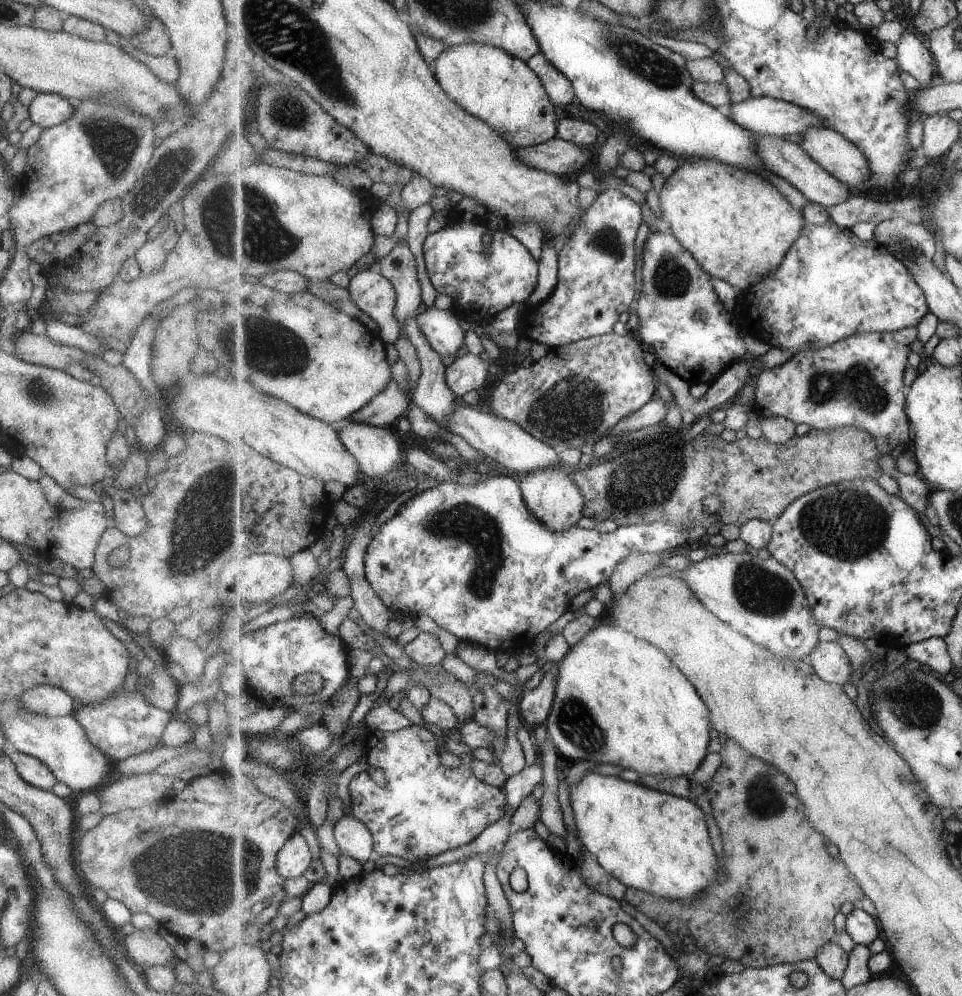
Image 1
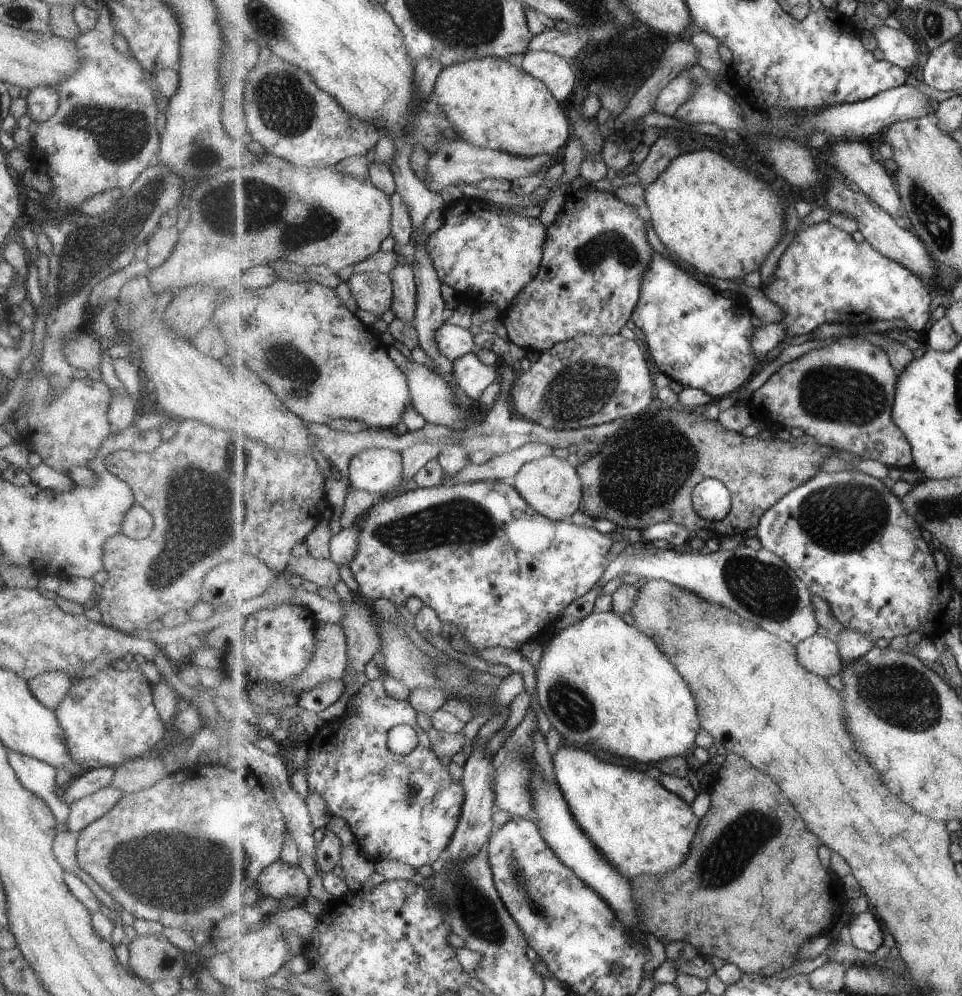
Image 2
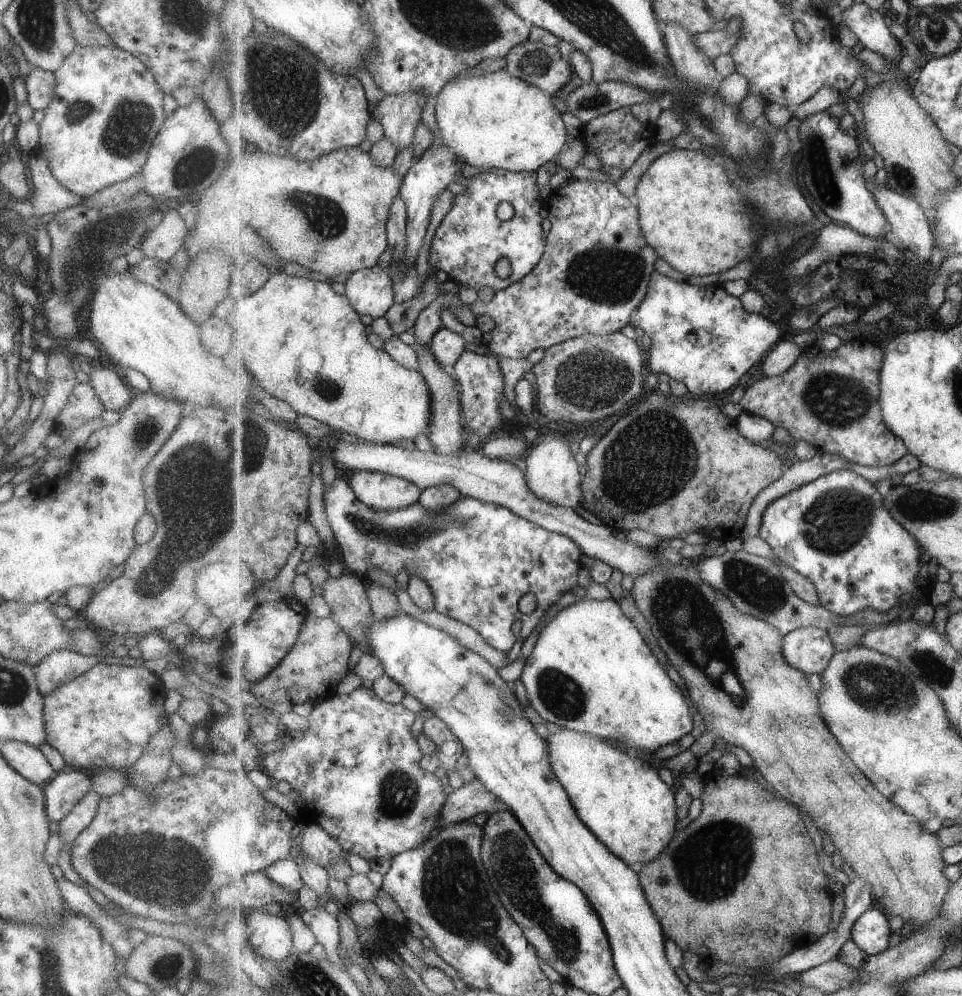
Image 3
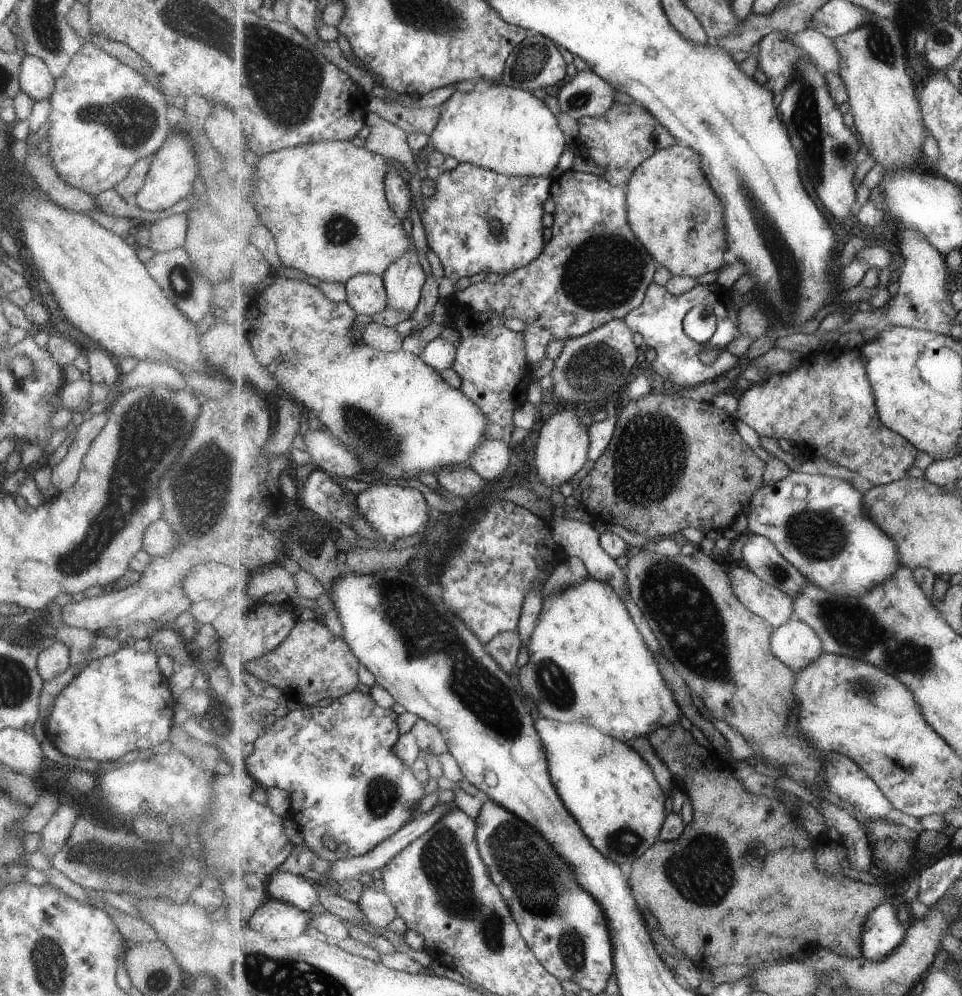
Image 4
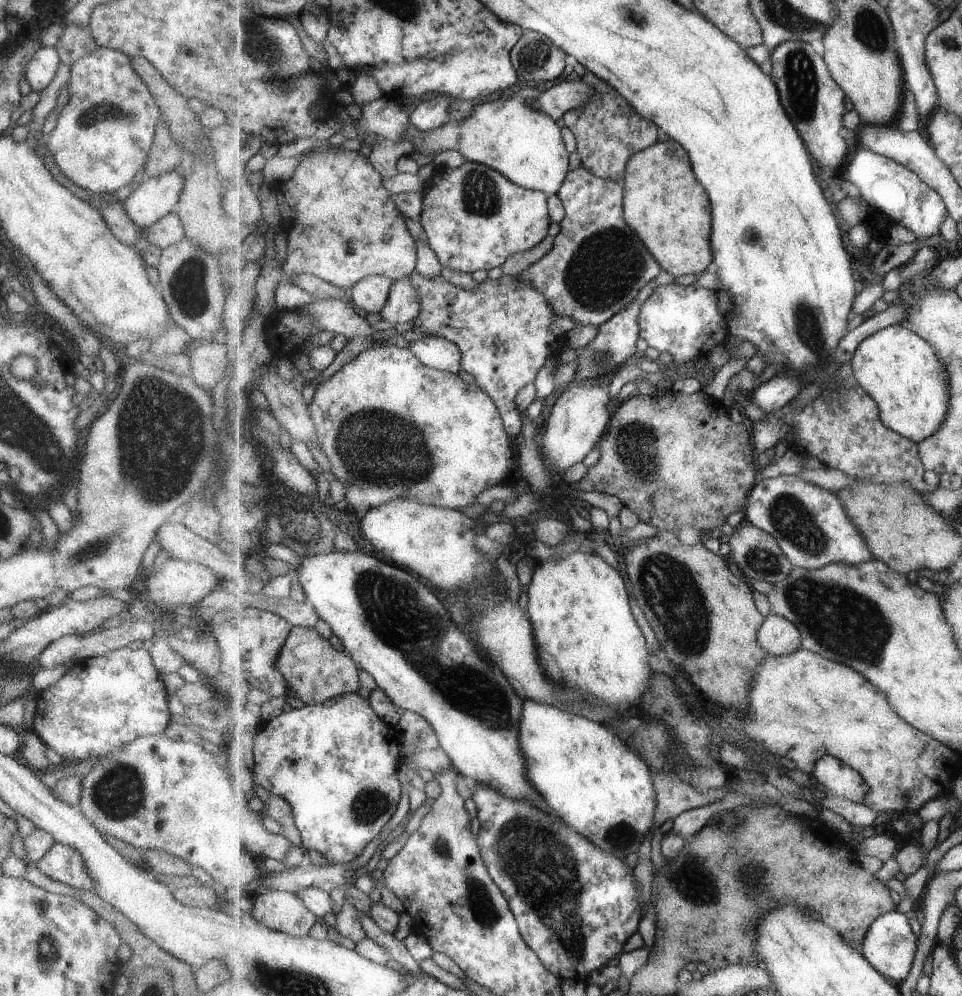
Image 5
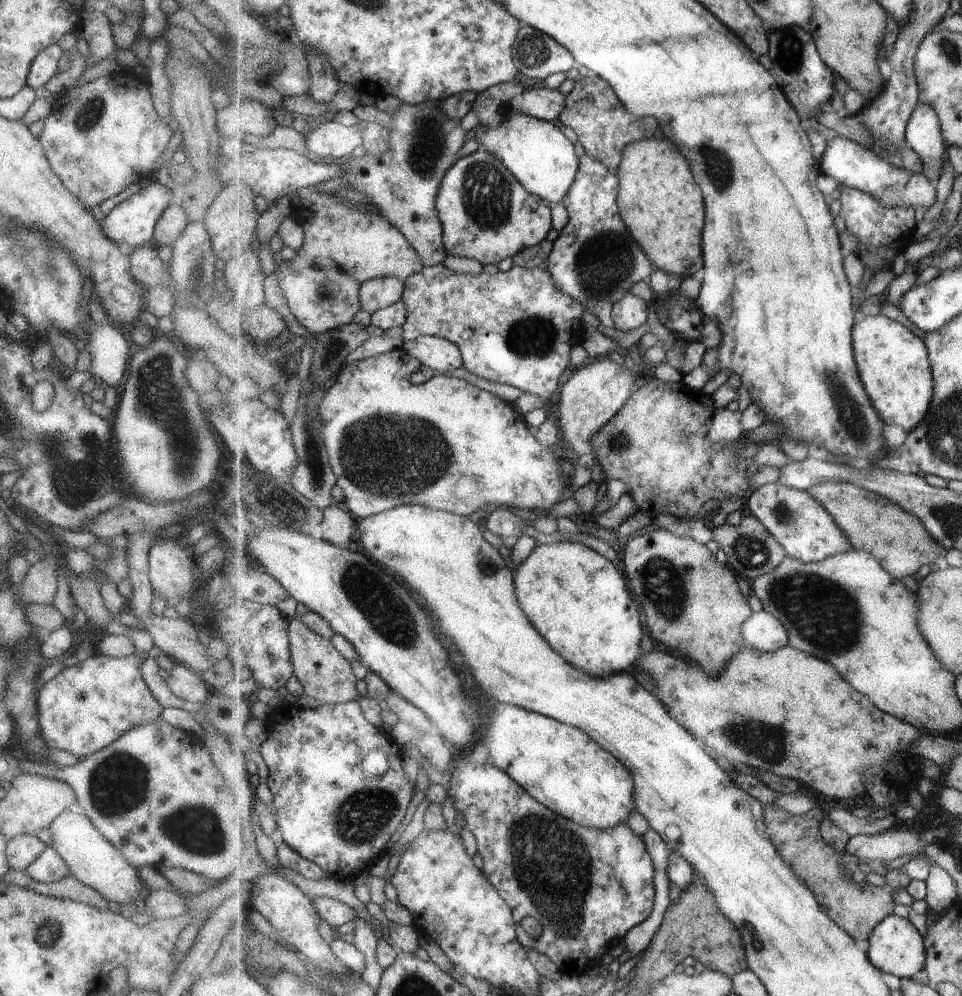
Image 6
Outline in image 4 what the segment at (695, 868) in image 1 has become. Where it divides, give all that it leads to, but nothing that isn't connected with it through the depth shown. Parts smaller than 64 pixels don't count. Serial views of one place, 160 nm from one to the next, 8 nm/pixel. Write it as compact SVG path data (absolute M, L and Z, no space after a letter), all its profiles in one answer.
M540 716L535 722L535 728L541 736L549 772L563 804L567 806L571 816L577 820L599 852L619 865L630 865L639 860L653 844L660 841L661 828L668 816L665 806L668 796L655 777L654 770L639 752L629 744L615 740L612 735L607 736L601 730L585 724L564 724Z

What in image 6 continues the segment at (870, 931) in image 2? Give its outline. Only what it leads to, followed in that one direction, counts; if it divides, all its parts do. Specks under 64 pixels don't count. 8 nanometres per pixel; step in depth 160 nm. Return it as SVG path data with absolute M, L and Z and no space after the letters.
M889 915L873 929L865 943L865 950L878 969L901 980L913 978L917 972L926 968L928 950L924 937L907 918L899 915Z

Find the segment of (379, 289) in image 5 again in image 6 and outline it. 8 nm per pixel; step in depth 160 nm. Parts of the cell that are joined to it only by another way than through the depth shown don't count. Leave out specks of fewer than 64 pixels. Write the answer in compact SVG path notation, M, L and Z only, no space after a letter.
M377 277L363 283L360 288L362 308L370 313L399 302L404 295L405 283L397 277Z

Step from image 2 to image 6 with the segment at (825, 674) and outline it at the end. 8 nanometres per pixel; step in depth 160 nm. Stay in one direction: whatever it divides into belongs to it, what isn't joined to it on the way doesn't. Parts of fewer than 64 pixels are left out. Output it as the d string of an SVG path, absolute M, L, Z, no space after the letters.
M757 611L742 626L746 644L758 651L774 653L790 644L790 632L776 616Z

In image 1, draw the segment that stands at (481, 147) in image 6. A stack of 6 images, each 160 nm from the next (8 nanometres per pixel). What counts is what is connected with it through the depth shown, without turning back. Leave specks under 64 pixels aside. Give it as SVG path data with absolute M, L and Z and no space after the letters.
M462 43L449 47L432 65L435 77L452 100L519 148L537 147L558 137L555 106L527 61L494 45Z

